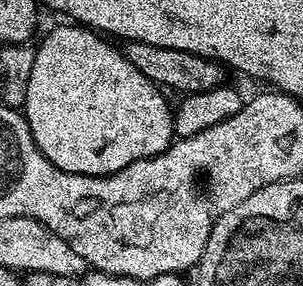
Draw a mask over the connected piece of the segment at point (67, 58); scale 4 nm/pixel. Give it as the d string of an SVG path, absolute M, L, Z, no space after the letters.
M65 25L69 26L55 27L41 43L36 43L35 64L27 84L23 113L39 152L63 172L96 178L119 172L135 160L162 154L175 138L171 102L169 106L161 95L164 94L162 87L147 80L147 76L127 60L124 52L112 46L114 43L108 37L88 26Z

